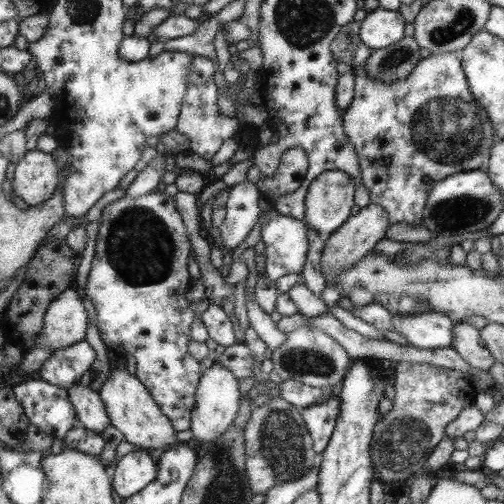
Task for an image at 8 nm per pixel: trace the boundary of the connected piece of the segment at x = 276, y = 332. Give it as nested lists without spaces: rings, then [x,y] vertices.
[[[253,293],[246,300],[246,314],[248,326],[255,330],[259,340],[264,342],[266,348],[271,352],[286,339],[286,333],[281,332],[270,316],[259,308],[259,305],[254,301]]]

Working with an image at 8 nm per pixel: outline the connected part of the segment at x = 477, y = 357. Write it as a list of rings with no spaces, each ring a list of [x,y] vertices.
[[[456,323],[451,329],[450,347],[473,370],[485,373],[488,368],[495,364],[495,359],[489,351],[481,344],[479,329],[469,323]]]

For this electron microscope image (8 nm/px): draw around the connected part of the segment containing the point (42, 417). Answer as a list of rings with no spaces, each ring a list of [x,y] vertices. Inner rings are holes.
[[[26,377],[12,389],[28,420],[53,439],[63,439],[77,424],[74,405],[64,387]]]

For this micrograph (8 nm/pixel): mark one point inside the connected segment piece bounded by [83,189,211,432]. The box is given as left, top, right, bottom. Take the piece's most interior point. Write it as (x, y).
(137, 280)

